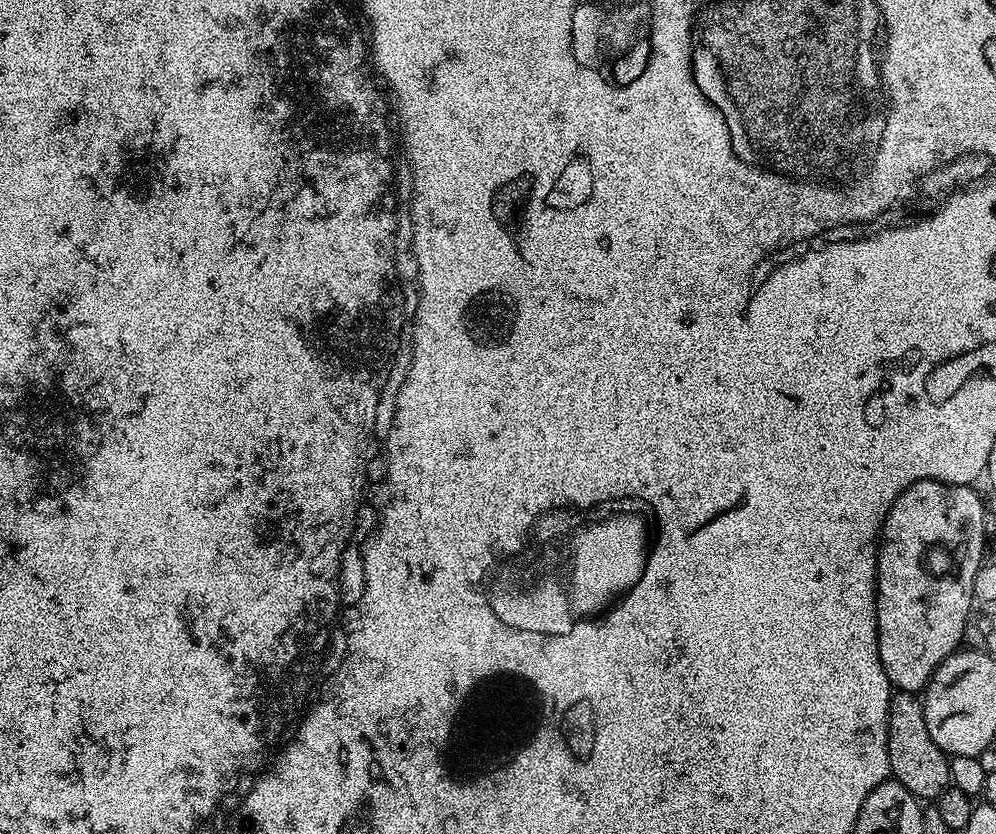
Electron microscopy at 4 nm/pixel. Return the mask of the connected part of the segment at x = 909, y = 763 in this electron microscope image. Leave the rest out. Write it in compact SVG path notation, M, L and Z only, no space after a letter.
M893 691L892 701L888 703L888 757L890 758L890 776L891 779L898 781L902 786L906 786L906 790L910 790L912 795L924 802L932 802L944 795L950 788L950 760L944 751L934 744L934 739L930 738L930 733L926 730L925 715L921 704L921 697L911 692Z

